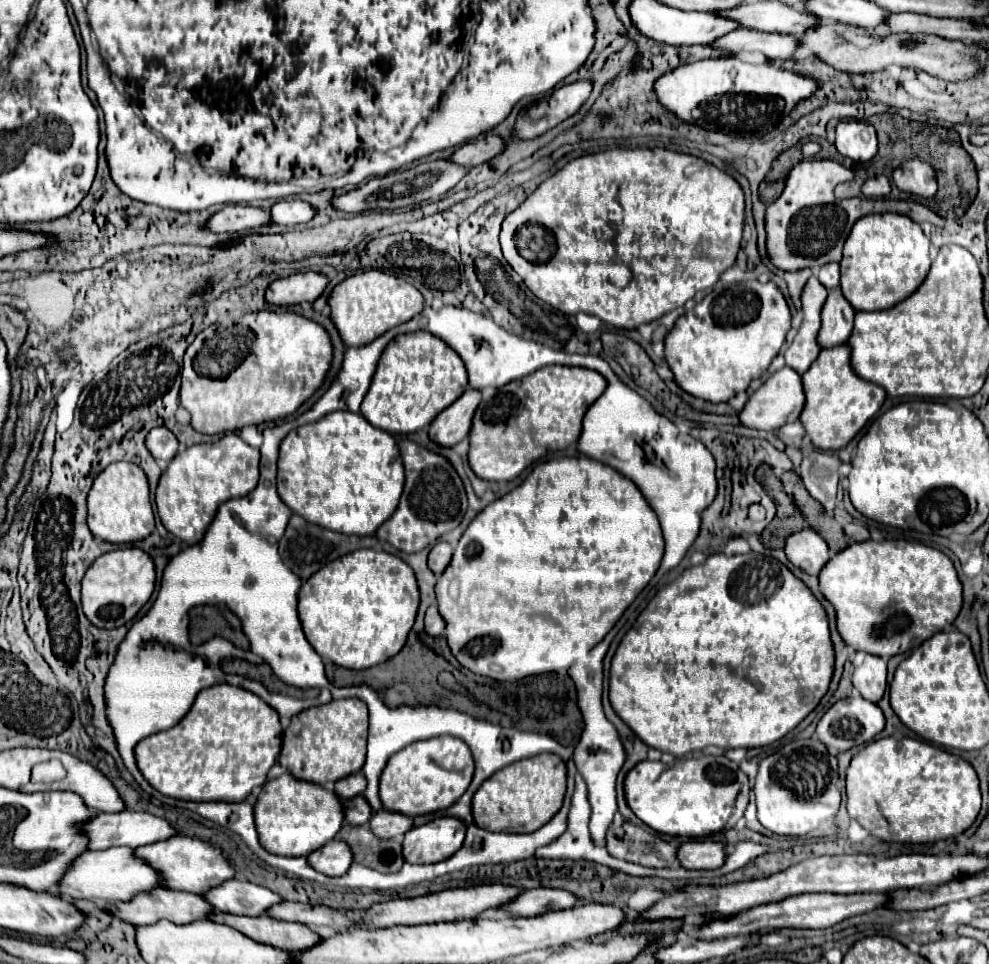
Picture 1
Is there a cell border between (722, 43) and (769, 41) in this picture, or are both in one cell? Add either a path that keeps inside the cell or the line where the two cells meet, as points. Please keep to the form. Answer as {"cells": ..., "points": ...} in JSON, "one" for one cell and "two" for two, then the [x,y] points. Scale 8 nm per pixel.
{"cells":"one","points":[[746,40]]}

